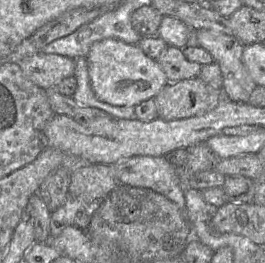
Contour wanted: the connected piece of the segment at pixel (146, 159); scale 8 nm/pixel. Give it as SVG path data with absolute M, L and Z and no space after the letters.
M137 155L111 165L121 184L151 189L186 212L186 201L177 167L164 156Z

